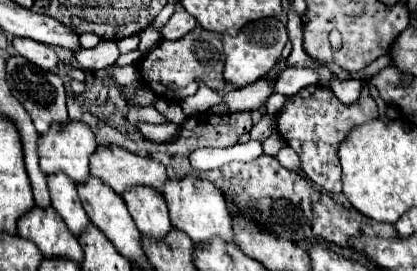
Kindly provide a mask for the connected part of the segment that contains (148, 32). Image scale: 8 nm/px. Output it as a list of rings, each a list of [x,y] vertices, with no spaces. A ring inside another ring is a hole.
[[[145,29],[139,34],[140,43],[138,46],[141,53],[149,53],[161,41],[161,33],[153,29]]]

